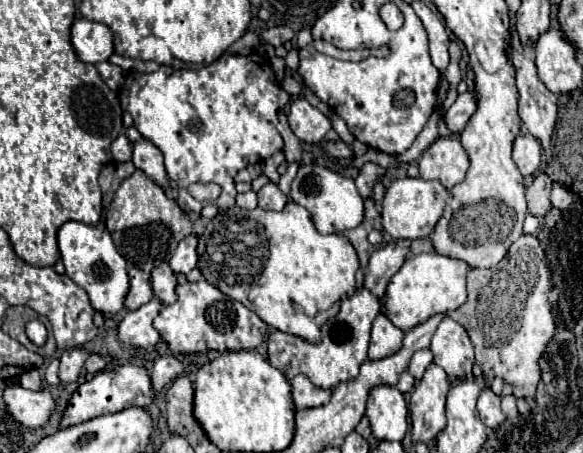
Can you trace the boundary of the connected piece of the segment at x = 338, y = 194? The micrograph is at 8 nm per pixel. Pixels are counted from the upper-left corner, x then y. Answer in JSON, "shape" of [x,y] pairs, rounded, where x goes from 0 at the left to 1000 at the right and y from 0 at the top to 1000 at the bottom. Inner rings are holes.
{"shape":[[[551,364],[513,369],[513,382],[499,413],[499,439],[533,470],[551,519],[588,514],[595,506],[609,506],[623,488],[623,439],[609,413],[607,395]]]}

